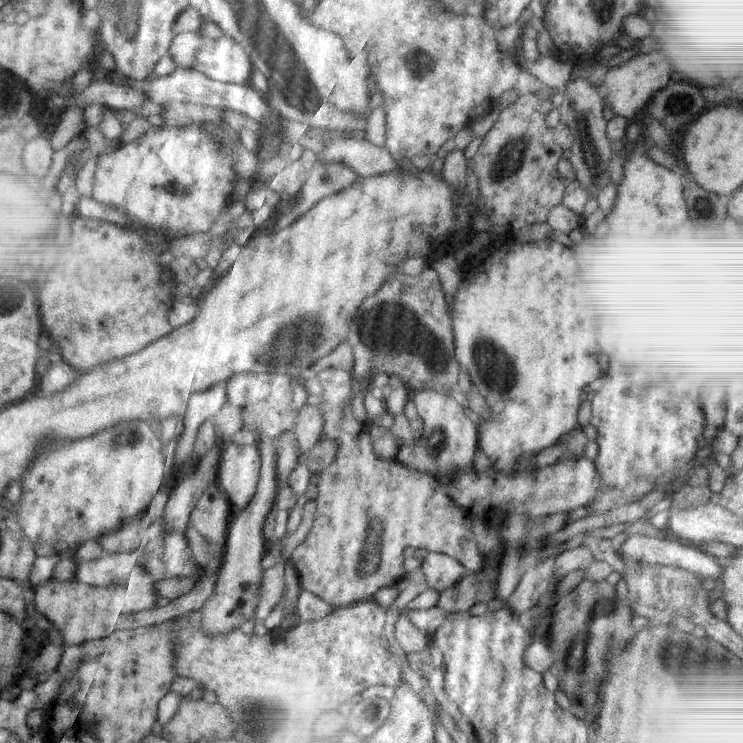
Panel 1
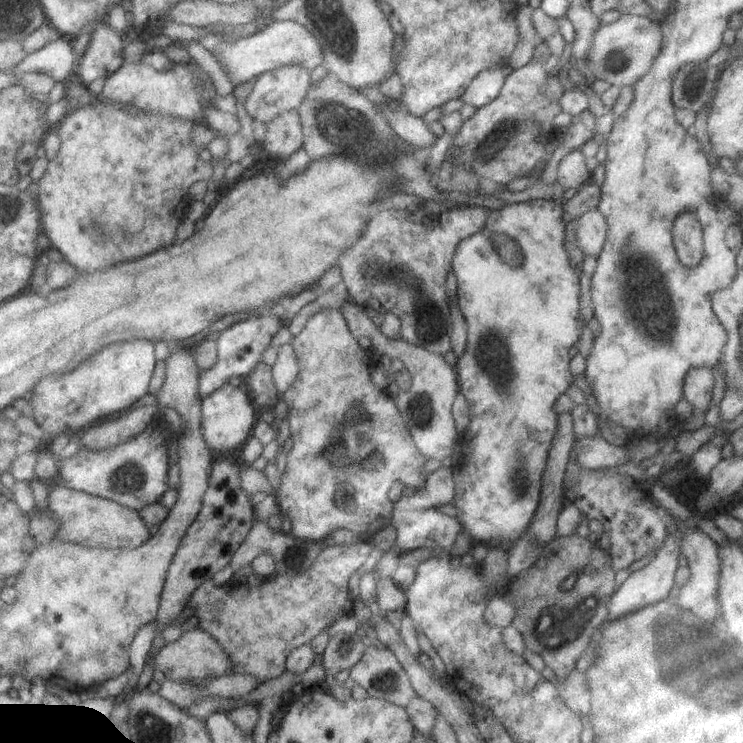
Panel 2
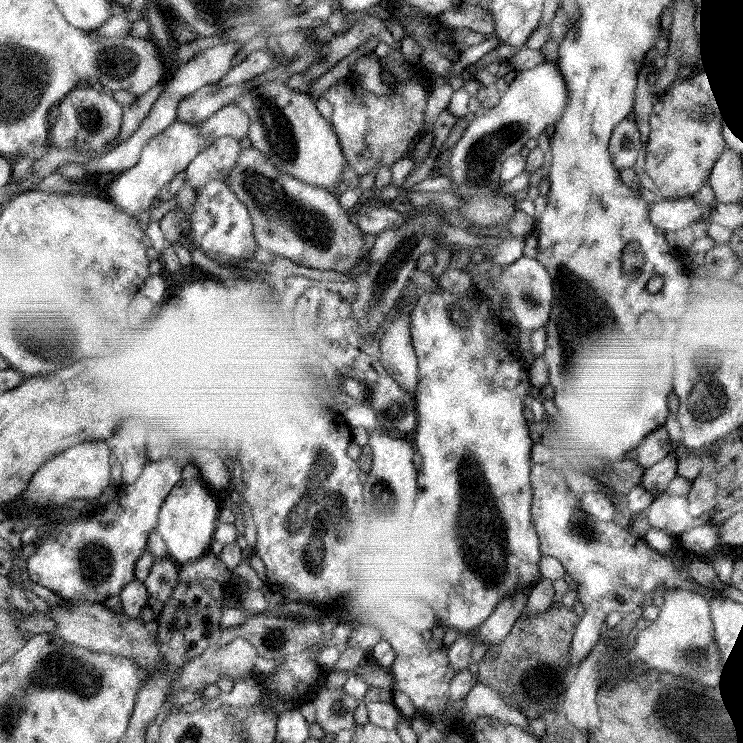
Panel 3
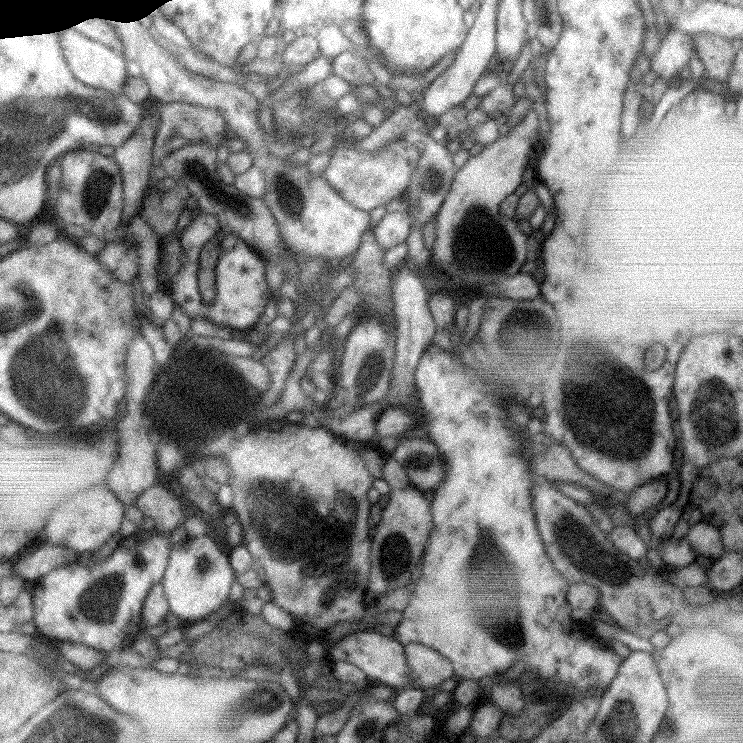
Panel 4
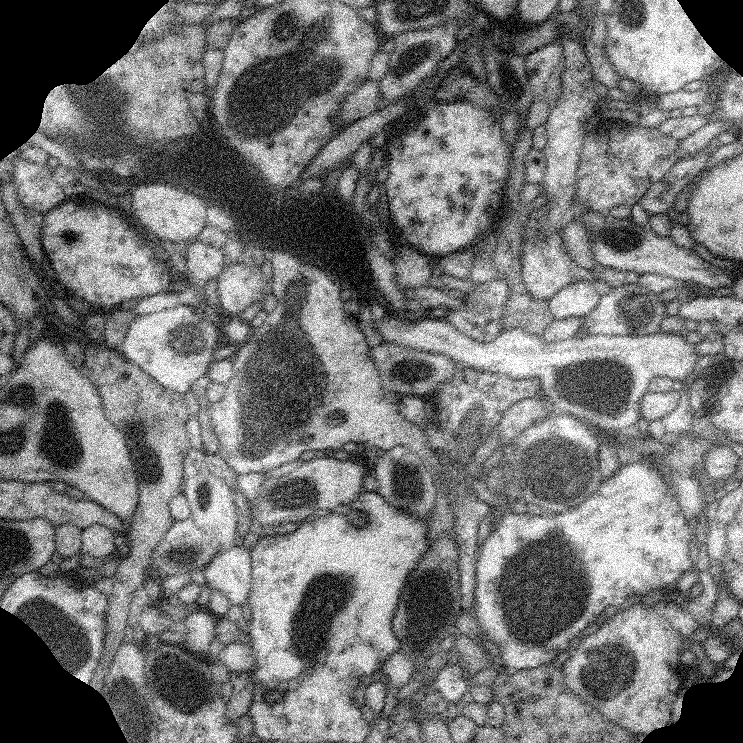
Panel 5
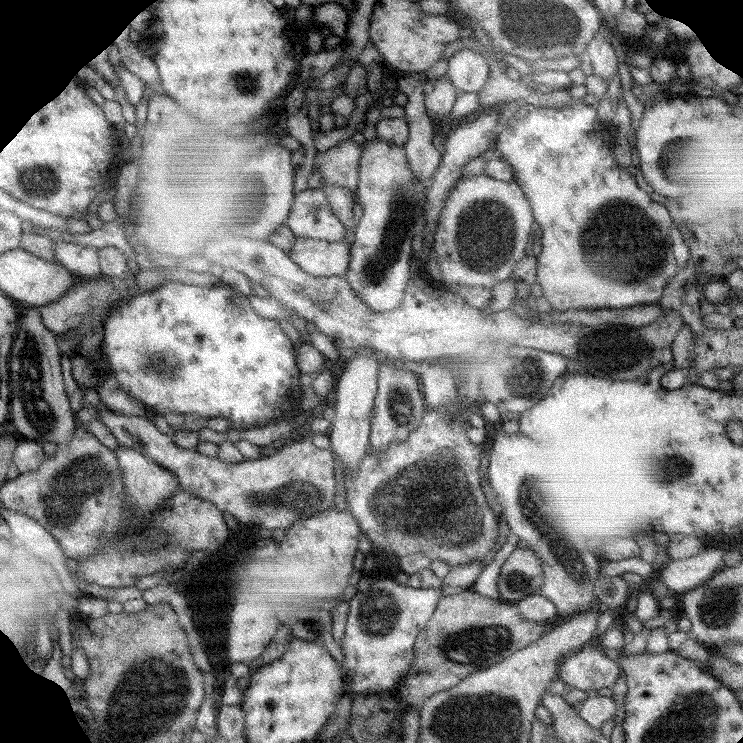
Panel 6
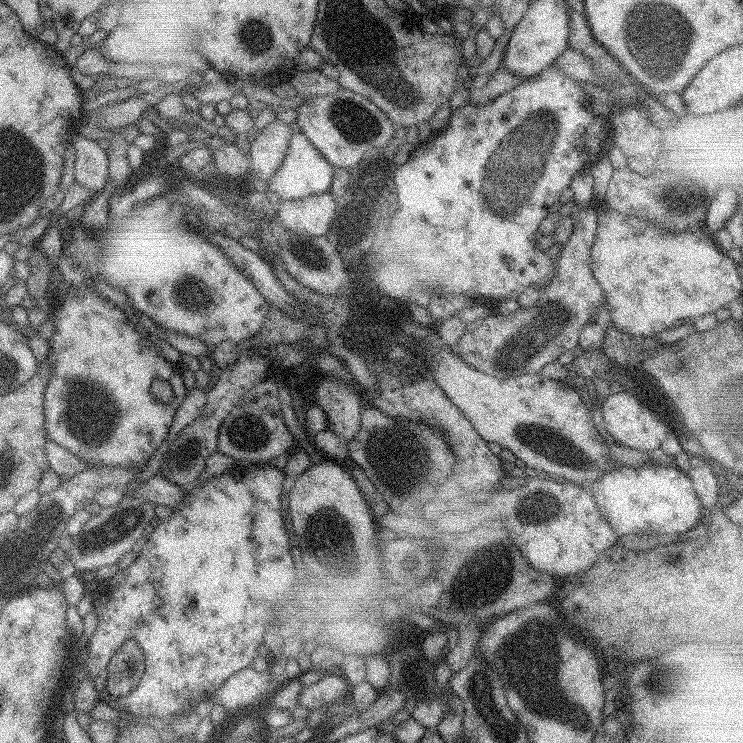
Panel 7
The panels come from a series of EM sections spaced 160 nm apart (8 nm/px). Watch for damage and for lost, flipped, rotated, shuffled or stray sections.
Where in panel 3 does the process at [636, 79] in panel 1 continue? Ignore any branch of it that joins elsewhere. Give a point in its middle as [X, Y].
[537, 97]

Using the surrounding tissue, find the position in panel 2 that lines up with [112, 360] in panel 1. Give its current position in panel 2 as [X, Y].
[120, 266]

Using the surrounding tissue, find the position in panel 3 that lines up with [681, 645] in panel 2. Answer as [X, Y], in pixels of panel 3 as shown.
[669, 688]

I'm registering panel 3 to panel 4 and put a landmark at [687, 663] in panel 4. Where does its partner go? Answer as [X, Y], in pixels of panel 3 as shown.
[667, 634]

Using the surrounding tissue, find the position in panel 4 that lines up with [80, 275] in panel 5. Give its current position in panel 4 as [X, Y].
[85, 624]

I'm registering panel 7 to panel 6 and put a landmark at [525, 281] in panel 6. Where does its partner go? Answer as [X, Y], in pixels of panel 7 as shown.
[189, 356]

